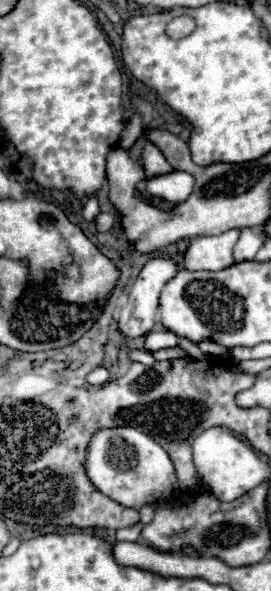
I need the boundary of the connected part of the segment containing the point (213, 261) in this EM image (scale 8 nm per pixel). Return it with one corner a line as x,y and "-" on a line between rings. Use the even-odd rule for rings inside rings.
231,229
222,236
194,237
184,253
184,269
188,271
220,271
234,263
233,248
240,230

